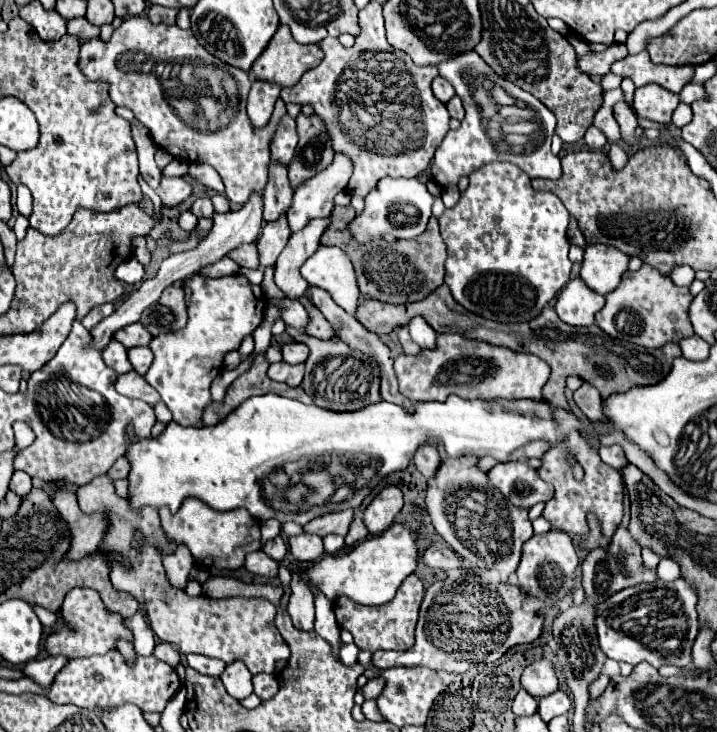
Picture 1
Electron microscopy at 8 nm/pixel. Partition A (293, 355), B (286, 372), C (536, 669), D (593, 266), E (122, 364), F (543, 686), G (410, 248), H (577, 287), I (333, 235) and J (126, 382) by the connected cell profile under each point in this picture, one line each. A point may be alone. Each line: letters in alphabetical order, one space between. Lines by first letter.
A
B
C F
D
E
G I
H
J

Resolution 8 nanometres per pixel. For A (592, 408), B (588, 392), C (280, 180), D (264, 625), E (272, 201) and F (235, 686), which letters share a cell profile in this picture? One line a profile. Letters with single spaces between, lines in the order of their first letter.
A B
C E
D
F

